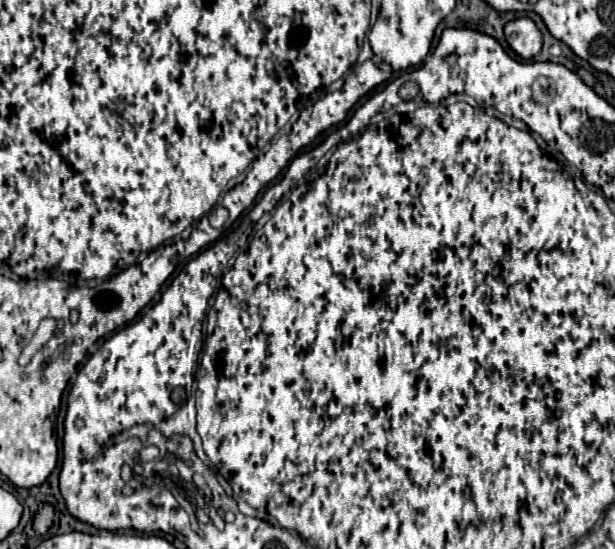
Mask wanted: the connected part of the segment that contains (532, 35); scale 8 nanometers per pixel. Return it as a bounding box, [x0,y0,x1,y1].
[504,17,542,59]

